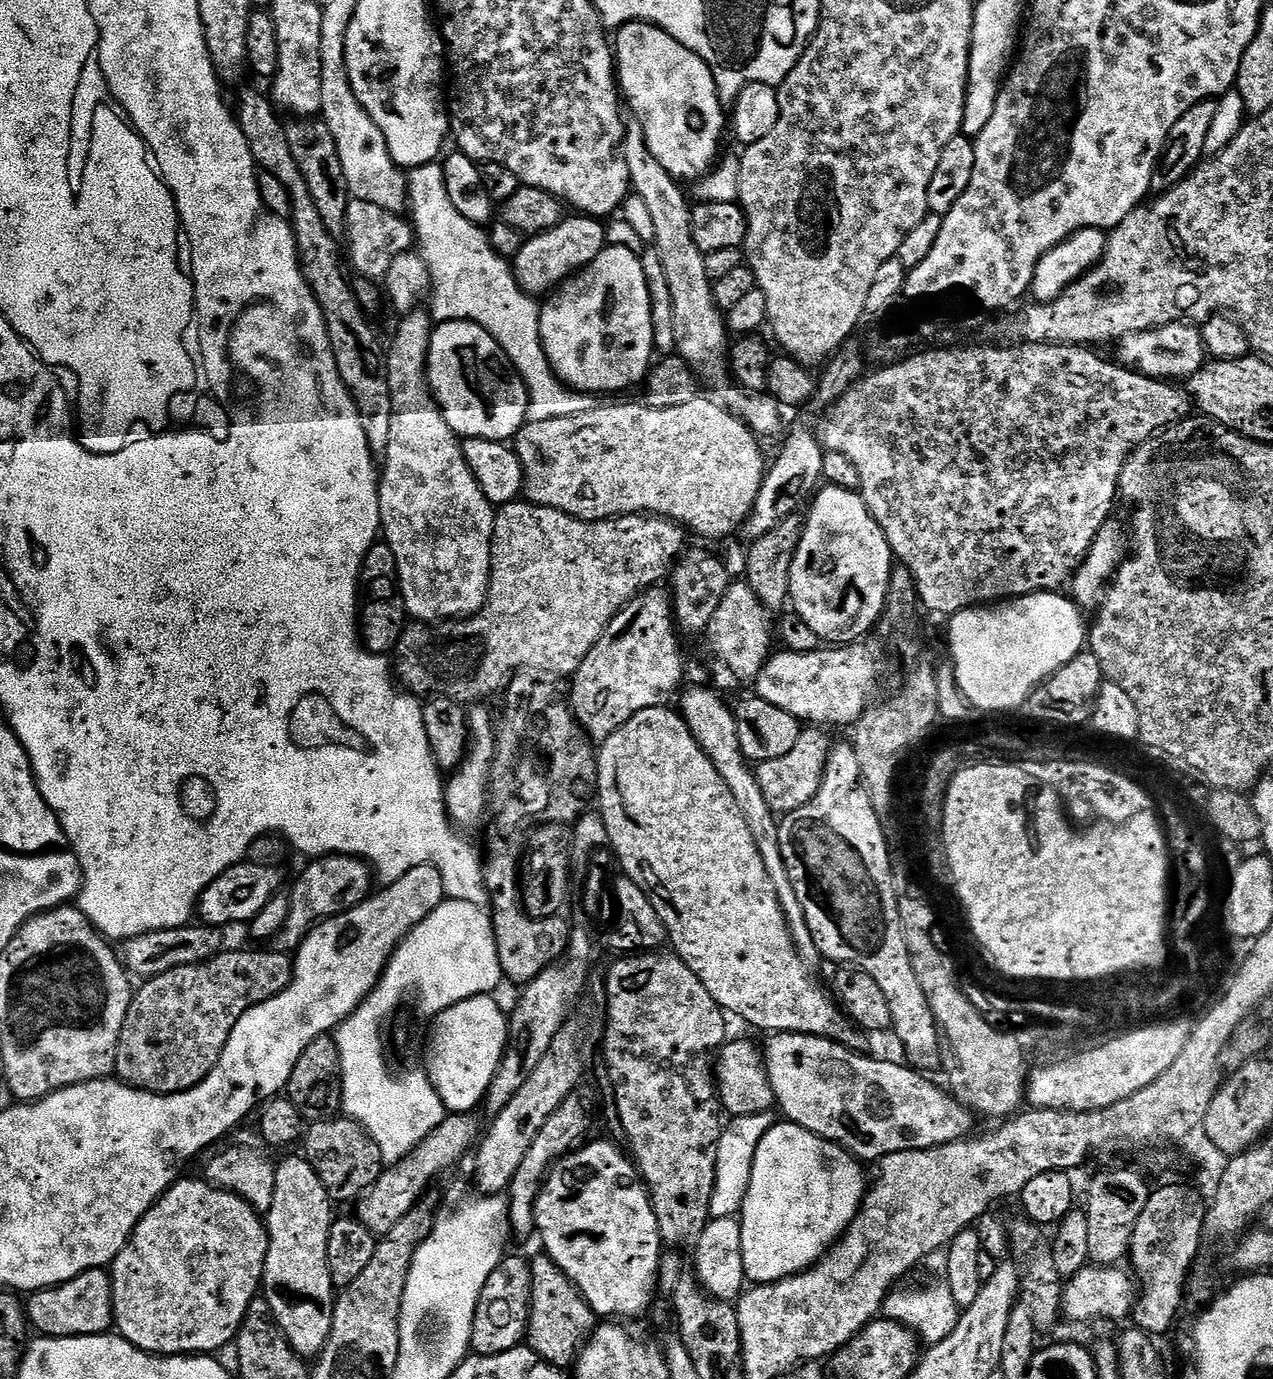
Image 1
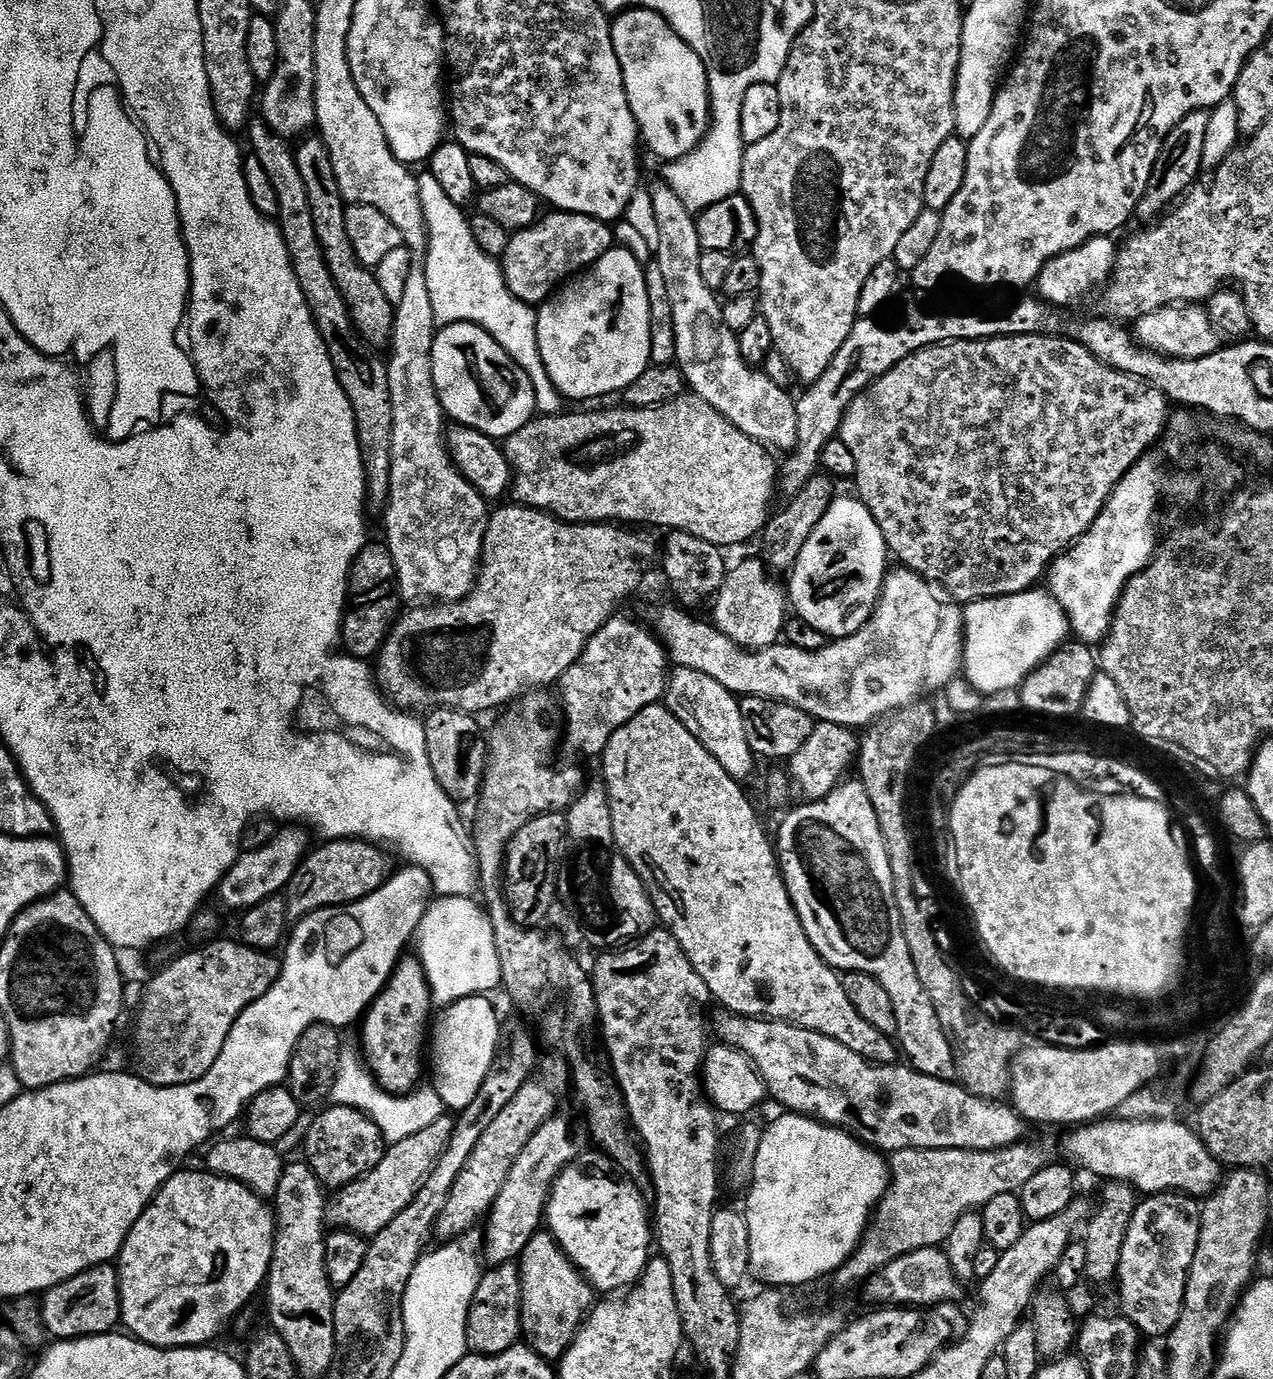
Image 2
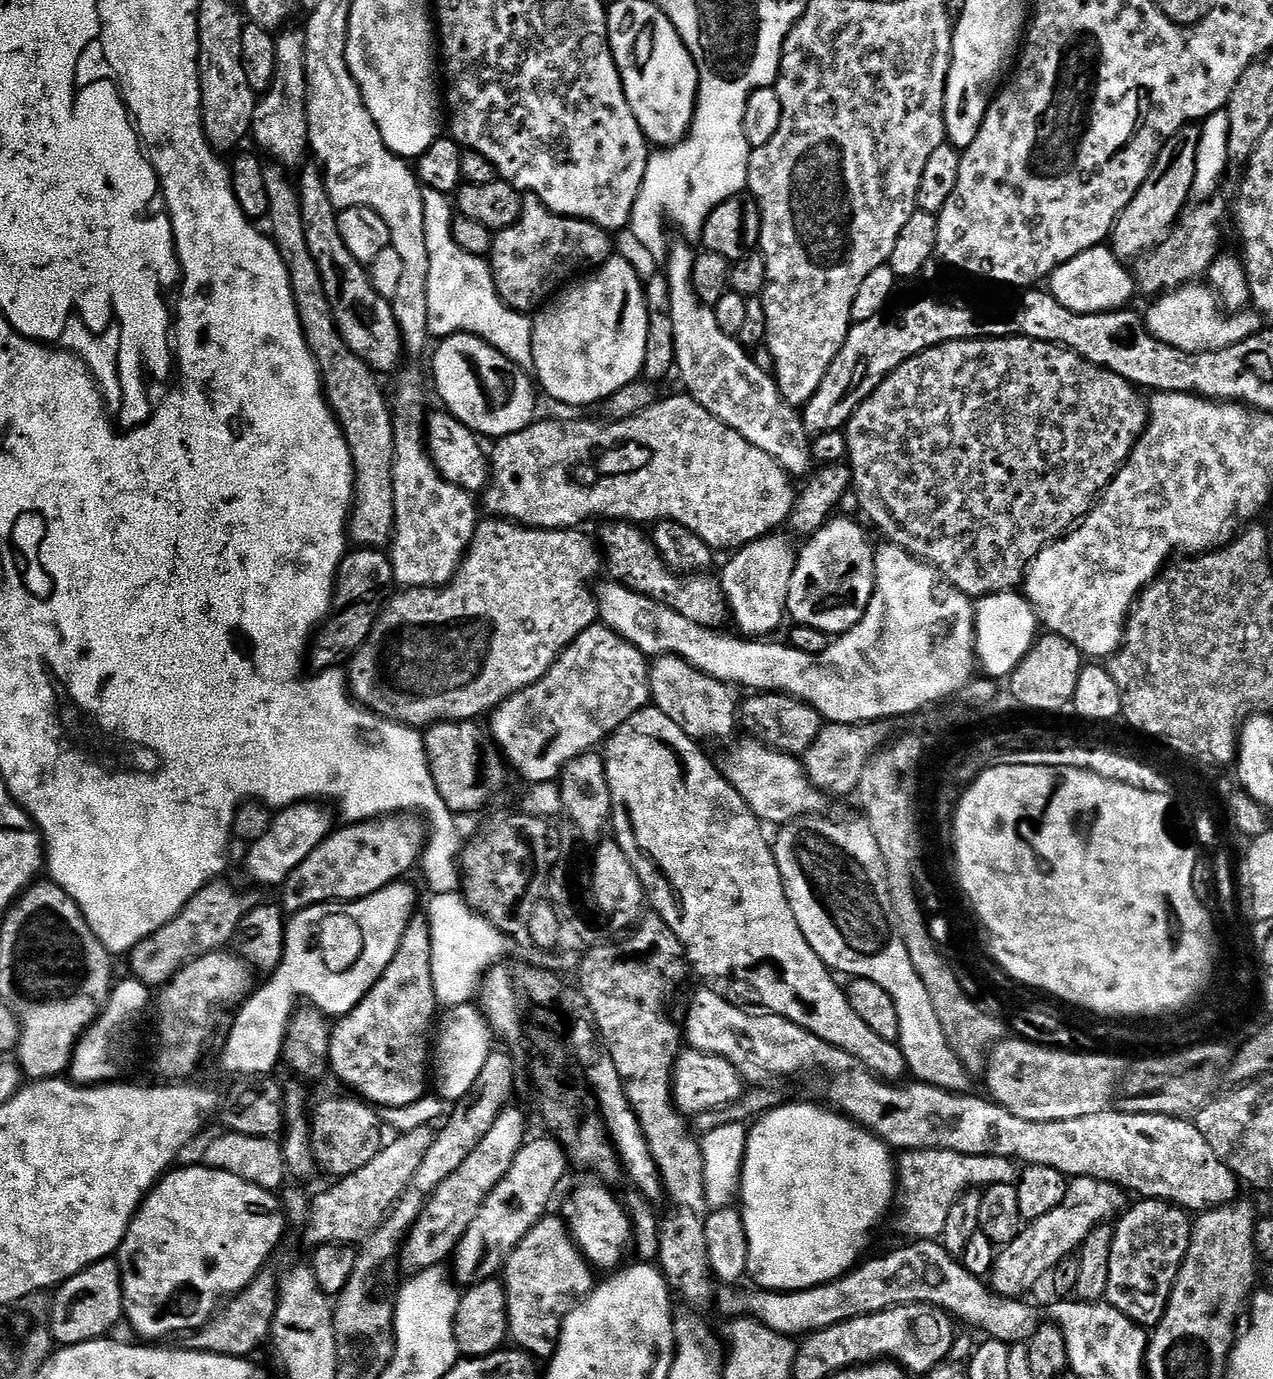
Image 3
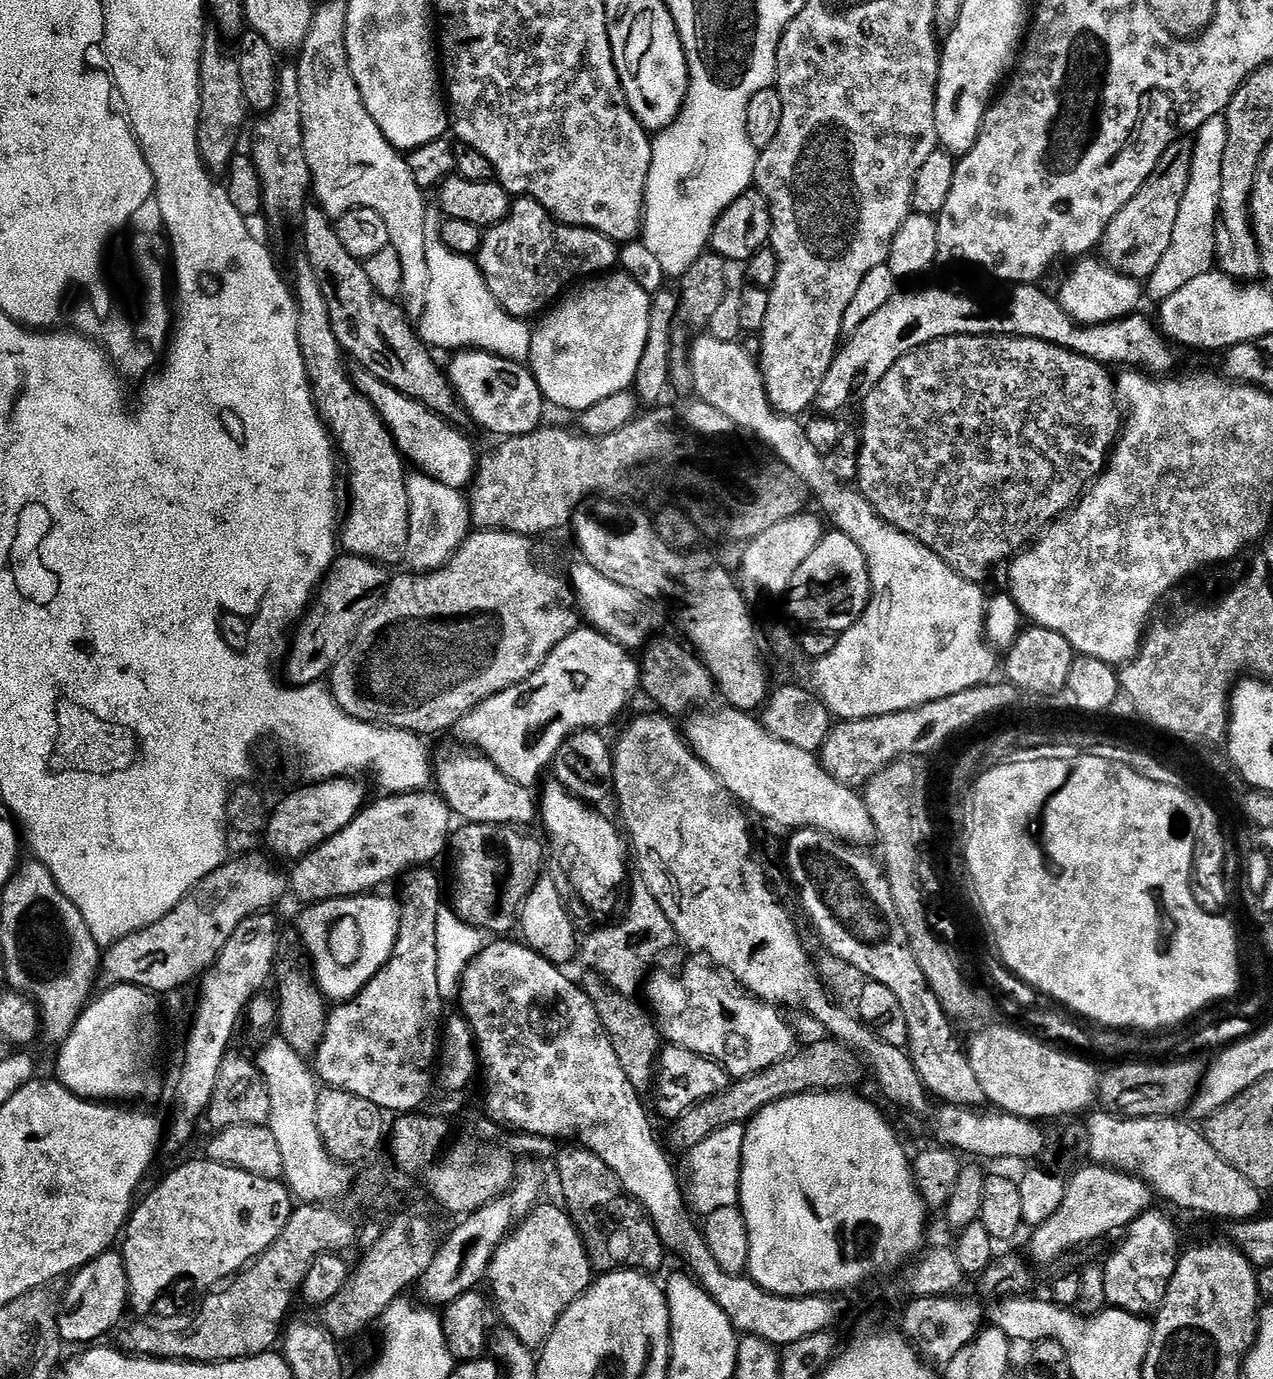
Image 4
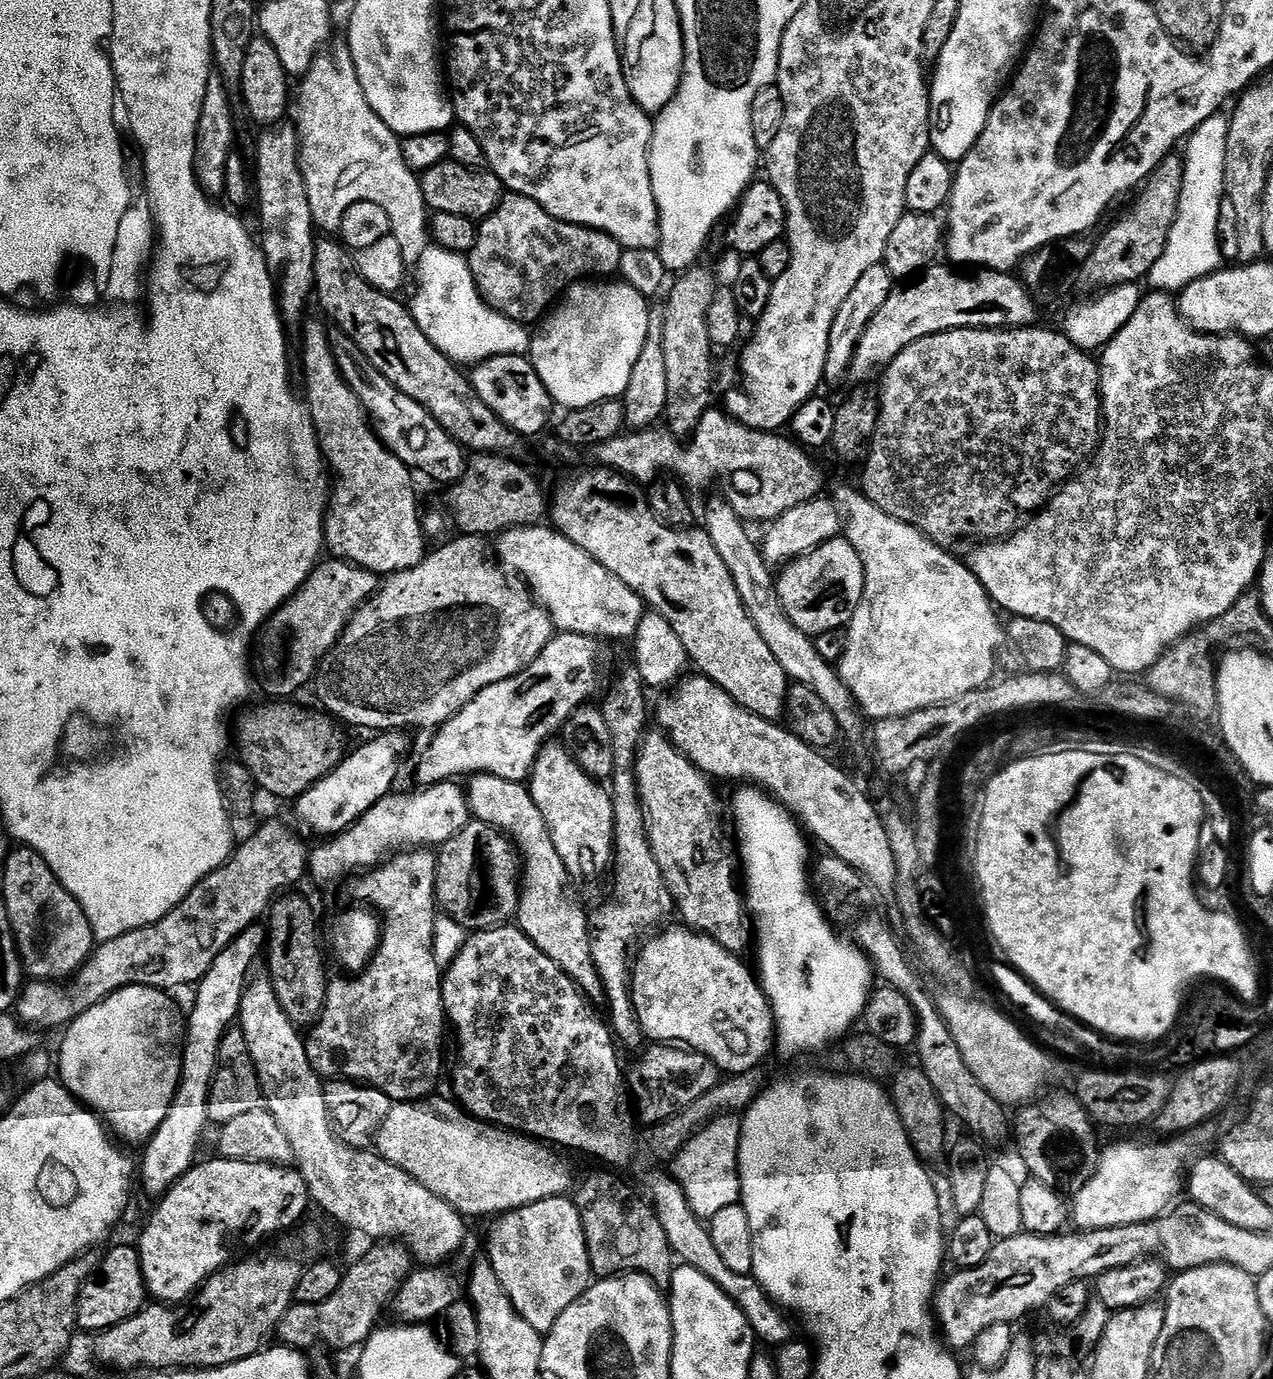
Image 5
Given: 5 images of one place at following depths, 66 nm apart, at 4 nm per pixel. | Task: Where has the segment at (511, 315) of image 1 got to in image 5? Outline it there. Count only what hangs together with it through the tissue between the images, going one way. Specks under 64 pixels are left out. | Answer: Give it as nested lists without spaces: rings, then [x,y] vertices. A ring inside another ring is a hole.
[[[429,246],[415,264],[414,276],[415,272],[416,293],[410,303],[412,317],[422,334],[449,360],[460,366],[475,366],[495,356],[527,357],[531,353],[532,332],[520,321],[495,312],[480,297],[472,268],[461,253]]]

